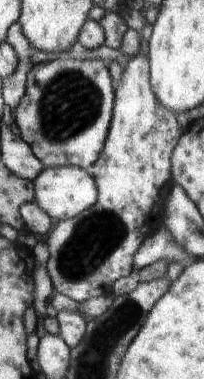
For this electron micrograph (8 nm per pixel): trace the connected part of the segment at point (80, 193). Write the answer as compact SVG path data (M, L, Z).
M77 166L43 168L33 180L35 202L52 218L66 220L79 215L83 210L94 206L98 200L98 188L88 170Z

